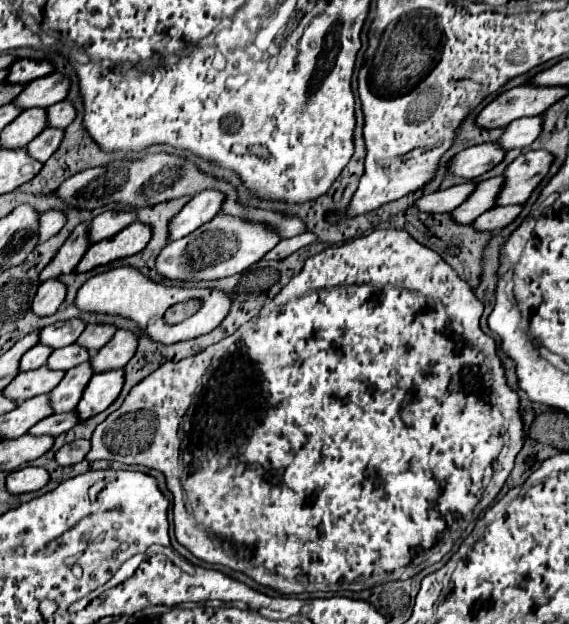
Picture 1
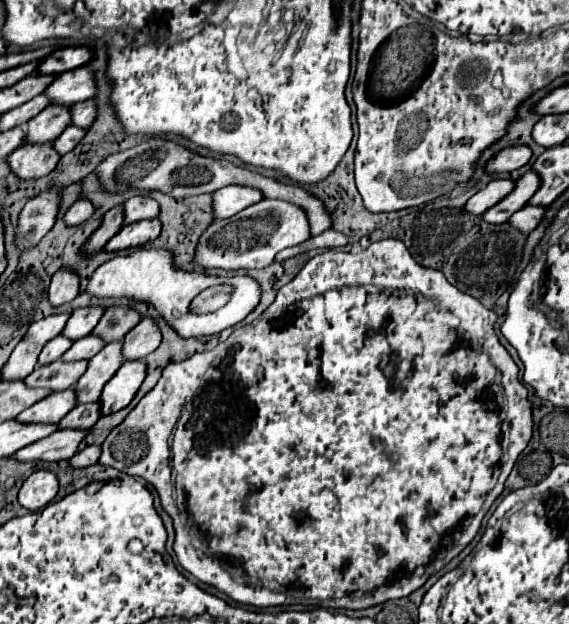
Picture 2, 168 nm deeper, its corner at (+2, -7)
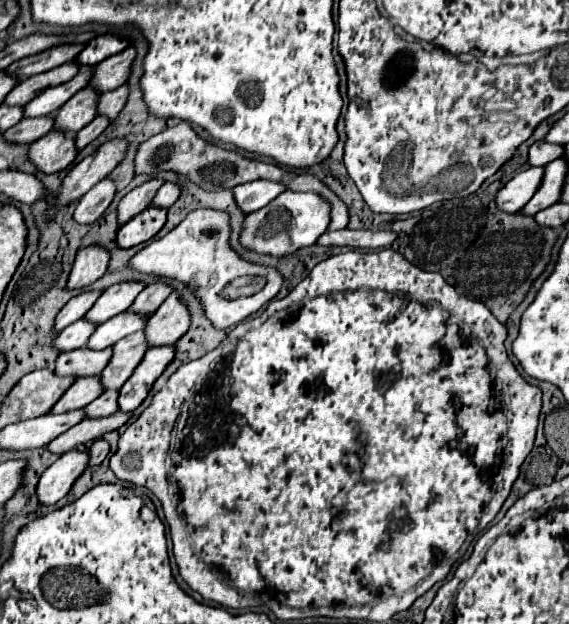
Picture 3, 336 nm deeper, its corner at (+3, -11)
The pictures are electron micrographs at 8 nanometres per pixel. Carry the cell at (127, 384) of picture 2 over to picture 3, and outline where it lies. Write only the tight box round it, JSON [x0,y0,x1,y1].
[119,346,175,412]

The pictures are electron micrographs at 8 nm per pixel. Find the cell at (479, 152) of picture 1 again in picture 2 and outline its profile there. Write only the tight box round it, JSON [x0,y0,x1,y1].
[486,146,532,174]

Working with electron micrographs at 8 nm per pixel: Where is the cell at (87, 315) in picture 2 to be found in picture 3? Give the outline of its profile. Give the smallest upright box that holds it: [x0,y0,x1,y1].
[85,280,145,324]

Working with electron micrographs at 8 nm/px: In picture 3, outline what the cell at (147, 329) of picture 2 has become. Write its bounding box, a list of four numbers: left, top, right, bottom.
[145,292,191,346]

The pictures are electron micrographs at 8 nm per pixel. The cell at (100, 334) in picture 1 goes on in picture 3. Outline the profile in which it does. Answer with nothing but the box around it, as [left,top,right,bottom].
[129,282,173,312]

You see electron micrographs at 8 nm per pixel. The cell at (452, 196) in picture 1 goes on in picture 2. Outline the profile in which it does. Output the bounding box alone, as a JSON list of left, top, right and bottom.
[466,180,514,216]

